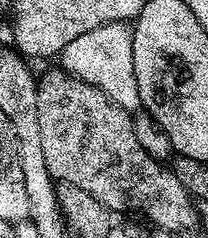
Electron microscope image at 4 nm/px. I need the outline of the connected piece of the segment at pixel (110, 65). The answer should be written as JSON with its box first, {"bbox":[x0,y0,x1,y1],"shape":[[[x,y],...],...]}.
{"bbox":[58,22,141,113],"shape":[[[127,22],[98,25],[98,29],[82,33],[82,37],[70,41],[70,45],[60,51],[58,62],[69,75],[94,85],[94,89],[102,89],[102,93],[106,93],[106,97],[110,97],[110,101],[114,101],[124,111],[135,113],[141,110],[138,81],[134,78],[132,27]]]}

